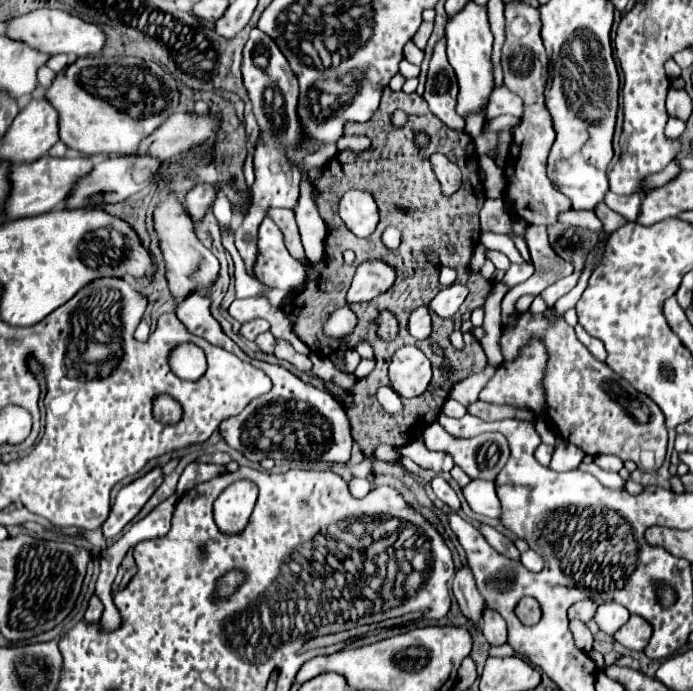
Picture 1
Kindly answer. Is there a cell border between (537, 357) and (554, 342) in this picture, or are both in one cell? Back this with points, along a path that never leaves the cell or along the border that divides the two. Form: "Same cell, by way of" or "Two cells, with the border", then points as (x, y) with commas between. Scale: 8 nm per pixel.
Two cells, with the border (504, 362), (511, 362), (518, 358), (521, 348), (533, 338), (540, 339), (543, 342), (547, 350), (547, 364), (542, 382), (545, 392), (547, 419)

